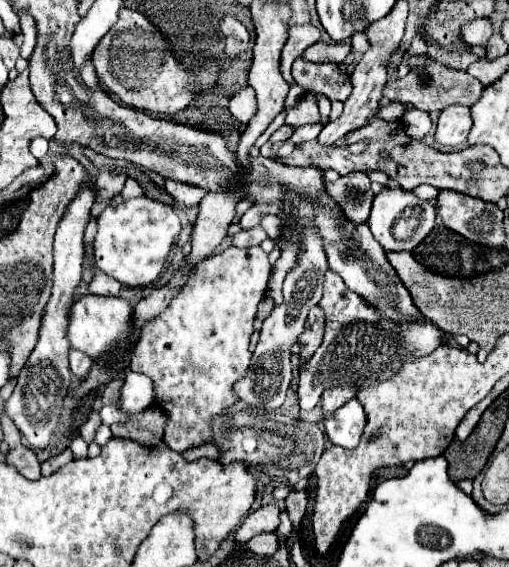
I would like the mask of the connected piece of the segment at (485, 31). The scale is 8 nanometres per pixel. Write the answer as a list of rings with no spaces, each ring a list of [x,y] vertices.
[[[477,19],[477,21],[471,21],[471,23],[465,25],[465,29],[463,29],[463,39],[465,39],[469,45],[481,45],[481,47],[487,47],[491,35],[493,35],[493,29],[491,29],[489,19]]]

